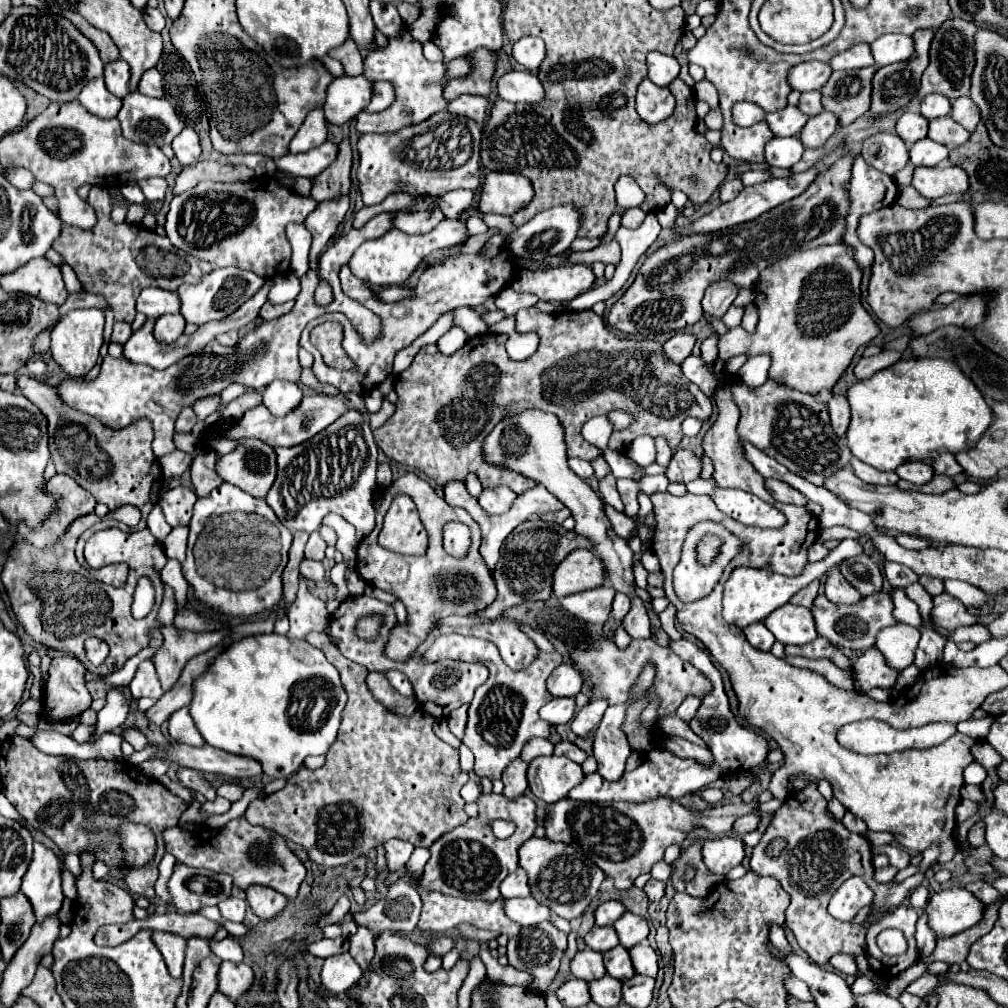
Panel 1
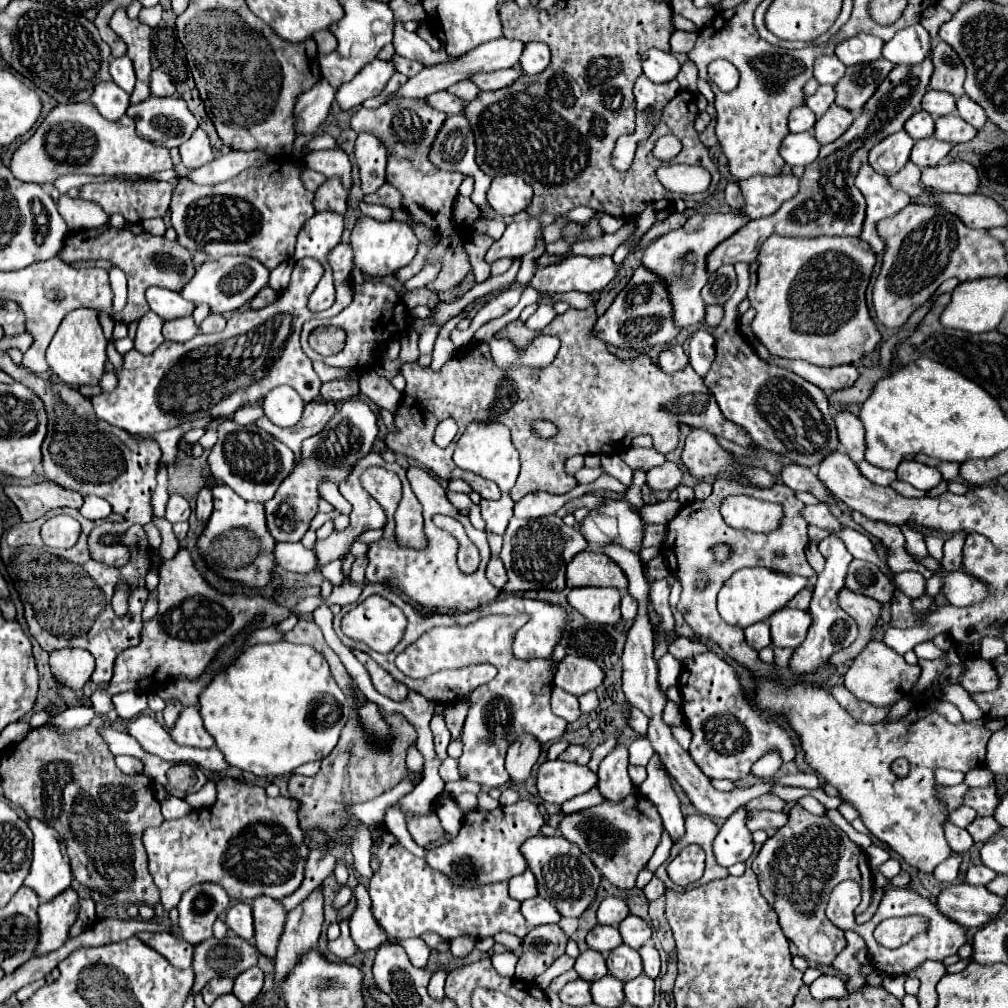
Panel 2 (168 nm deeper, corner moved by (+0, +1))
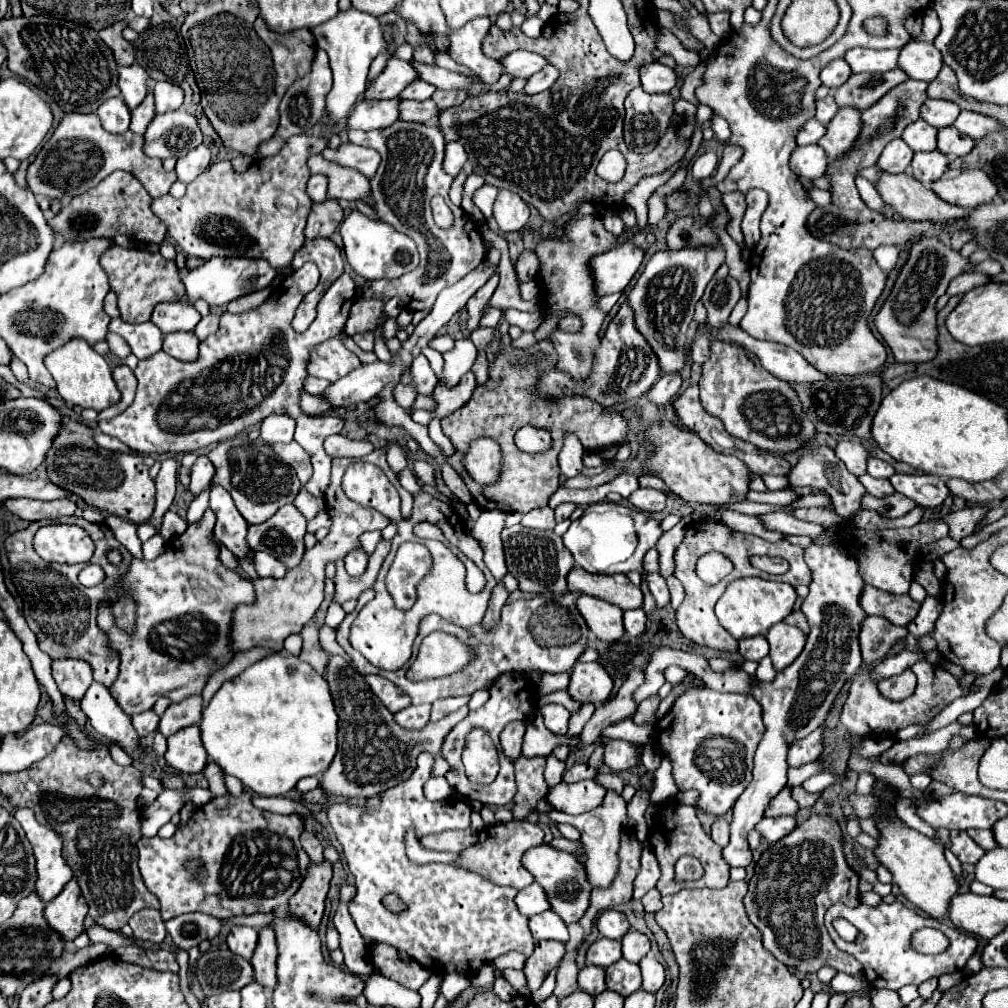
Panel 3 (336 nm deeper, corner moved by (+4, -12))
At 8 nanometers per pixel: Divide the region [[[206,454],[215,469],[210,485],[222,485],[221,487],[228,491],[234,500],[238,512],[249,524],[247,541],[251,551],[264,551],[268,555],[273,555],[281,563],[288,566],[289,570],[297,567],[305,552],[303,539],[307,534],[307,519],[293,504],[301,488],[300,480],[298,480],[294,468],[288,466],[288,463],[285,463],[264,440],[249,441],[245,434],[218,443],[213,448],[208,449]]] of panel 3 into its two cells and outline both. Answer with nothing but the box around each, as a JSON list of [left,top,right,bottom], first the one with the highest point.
[[206,434,301,525],[247,503,307,569]]

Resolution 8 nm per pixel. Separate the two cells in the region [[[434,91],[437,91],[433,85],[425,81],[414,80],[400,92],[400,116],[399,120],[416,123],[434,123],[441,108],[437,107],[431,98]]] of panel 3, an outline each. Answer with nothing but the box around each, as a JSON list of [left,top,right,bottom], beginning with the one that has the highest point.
[[399,80,437,100],[399,98,441,123]]

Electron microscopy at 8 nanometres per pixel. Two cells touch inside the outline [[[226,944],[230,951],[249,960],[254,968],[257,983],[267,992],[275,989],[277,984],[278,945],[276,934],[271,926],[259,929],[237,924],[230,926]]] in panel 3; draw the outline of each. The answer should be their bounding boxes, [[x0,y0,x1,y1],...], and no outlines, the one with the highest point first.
[[226,924,259,960],[249,925,278,992]]

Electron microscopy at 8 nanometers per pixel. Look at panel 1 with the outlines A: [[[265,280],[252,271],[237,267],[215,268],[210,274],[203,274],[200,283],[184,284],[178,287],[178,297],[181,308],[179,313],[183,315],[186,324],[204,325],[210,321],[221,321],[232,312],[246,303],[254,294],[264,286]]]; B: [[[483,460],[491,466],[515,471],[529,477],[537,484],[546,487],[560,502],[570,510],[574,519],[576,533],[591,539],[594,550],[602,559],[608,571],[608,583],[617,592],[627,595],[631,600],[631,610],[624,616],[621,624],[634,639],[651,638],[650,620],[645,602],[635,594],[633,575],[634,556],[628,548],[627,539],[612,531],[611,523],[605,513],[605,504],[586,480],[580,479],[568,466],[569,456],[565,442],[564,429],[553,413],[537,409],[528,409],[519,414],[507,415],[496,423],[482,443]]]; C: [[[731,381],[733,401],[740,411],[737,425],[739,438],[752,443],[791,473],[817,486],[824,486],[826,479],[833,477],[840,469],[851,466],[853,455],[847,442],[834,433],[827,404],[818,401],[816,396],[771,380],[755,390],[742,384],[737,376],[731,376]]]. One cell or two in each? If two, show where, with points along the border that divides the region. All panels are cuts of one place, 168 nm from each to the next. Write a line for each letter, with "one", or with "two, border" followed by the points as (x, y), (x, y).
A: one
B: one
C: one

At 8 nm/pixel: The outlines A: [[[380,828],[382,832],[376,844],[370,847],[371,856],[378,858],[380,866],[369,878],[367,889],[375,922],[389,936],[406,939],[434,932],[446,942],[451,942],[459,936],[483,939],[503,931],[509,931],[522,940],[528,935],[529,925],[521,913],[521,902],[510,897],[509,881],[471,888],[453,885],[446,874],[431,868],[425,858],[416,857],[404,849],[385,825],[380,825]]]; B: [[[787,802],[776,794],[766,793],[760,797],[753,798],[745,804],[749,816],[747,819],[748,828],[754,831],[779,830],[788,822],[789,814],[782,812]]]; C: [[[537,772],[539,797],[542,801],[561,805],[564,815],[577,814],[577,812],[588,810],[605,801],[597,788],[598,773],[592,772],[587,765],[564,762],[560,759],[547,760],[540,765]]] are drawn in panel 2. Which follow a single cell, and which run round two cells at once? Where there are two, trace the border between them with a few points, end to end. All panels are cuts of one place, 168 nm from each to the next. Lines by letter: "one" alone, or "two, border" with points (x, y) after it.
A: one
B: two, border (781, 811), (759, 809), (752, 810), (749, 813)
C: two, border (596, 787), (594, 786), (560, 804)

